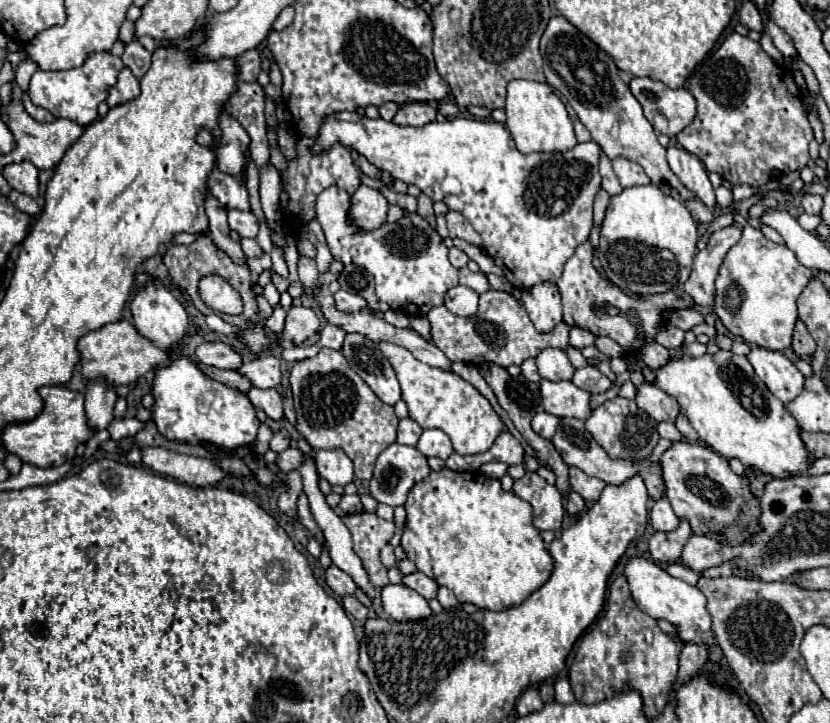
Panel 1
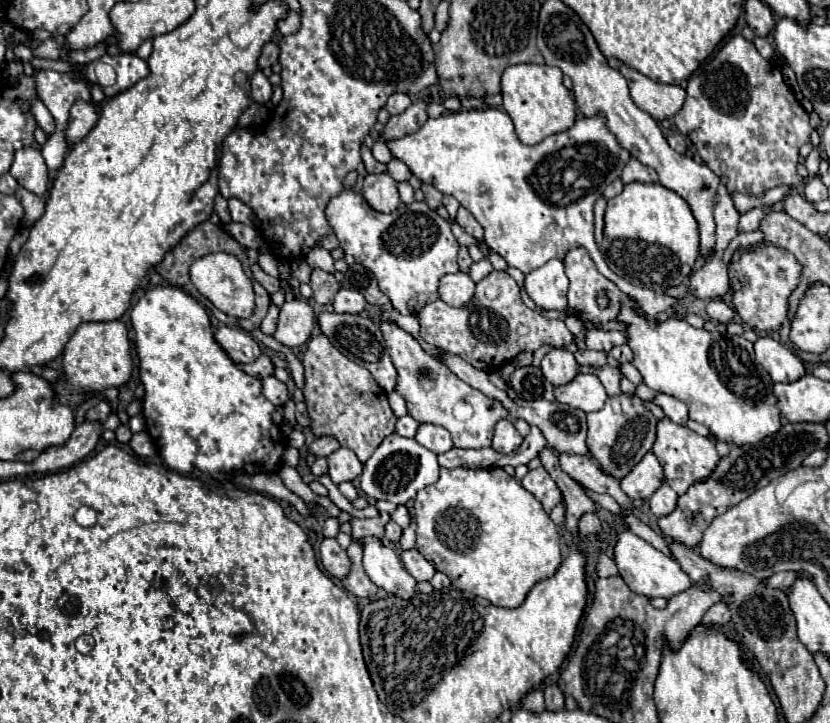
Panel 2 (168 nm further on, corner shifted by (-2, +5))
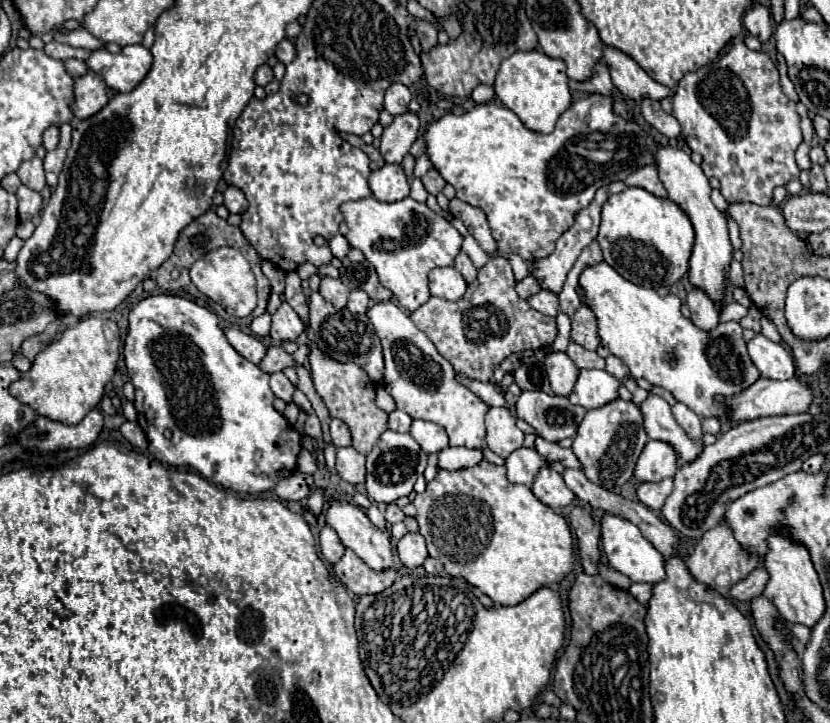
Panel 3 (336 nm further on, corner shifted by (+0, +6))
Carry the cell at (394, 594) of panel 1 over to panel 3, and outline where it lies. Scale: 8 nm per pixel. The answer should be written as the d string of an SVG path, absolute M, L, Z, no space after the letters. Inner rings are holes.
M333 500L329 504L329 510L327 510L327 524L339 534L341 542L345 548L351 548L369 568L373 568L373 572L385 572L385 570L391 570L395 568L395 556L393 556L393 546L391 546L391 540L389 540L389 534L379 530L367 516L361 508L353 506L353 504L341 504L339 500Z

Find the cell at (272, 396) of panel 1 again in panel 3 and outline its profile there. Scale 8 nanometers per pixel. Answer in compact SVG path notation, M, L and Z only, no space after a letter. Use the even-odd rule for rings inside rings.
M273 372L271 378L269 378L269 382L271 382L271 392L273 392L277 398L281 398L281 400L285 400L285 402L289 402L289 400L293 398L295 386L287 380L287 376L285 376L283 372Z

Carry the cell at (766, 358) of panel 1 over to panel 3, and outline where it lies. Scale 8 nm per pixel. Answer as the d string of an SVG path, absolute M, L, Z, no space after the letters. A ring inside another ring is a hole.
M755 334L755 338L747 342L747 348L753 364L759 368L763 378L789 380L795 376L793 356L783 344L777 344L763 334Z

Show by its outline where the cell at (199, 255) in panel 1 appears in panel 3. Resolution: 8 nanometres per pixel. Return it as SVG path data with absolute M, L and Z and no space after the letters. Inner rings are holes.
M207 210L203 216L199 216L197 220L193 220L193 222L179 234L179 240L177 240L177 244L175 244L173 256L171 256L165 264L161 264L157 270L153 270L153 272L151 272L151 278L153 278L153 280L157 282L157 286L163 288L165 292L185 292L185 294L191 294L197 302L201 302L201 304L205 304L205 306L211 306L209 298L207 298L205 294L201 294L201 292L193 286L193 282L189 280L189 268L191 268L191 264L193 264L197 258L201 258L201 256L207 254L209 250L215 250L215 248L221 248L221 246L231 246L231 248L241 250L243 256L249 260L251 270L253 270L253 274L255 274L255 278L257 278L257 296L259 296L259 304L257 304L257 308L255 308L255 312L253 312L251 316L239 318L239 326L241 326L241 328L247 328L247 326L251 324L251 320L257 318L257 316L261 316L261 314L265 312L265 308L267 308L267 298L269 298L269 294L271 294L269 282L267 282L267 278L265 278L263 272L261 272L259 256L257 256L255 248L245 240L243 232L241 232L237 226L227 224L227 220L221 220L221 218L215 214L215 210Z

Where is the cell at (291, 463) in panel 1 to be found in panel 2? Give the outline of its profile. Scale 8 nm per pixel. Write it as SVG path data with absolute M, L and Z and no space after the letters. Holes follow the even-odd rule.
M319 437L319 439L315 439L313 443L311 443L311 453L315 453L317 457L327 457L329 453L333 453L333 451L337 451L341 445L339 445L339 441L337 439L333 439L333 437Z

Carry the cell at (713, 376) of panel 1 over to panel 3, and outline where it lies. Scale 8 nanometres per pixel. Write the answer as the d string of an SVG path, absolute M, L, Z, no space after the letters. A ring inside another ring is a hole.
M601 262L599 266L589 266L579 276L579 284L585 290L585 300L591 304L601 342L627 366L633 378L645 378L653 386L661 386L673 394L677 402L683 402L689 406L697 416L701 418L717 418L725 422L729 418L729 406L725 402L719 402L715 396L735 396L739 390L749 388L749 384L755 384L761 374L757 372L755 364L749 360L747 344L743 340L743 330L737 322L725 322L713 328L711 332L701 332L689 318L681 314L681 300L673 294L659 296L651 288L637 286L623 276L619 276L609 264Z

